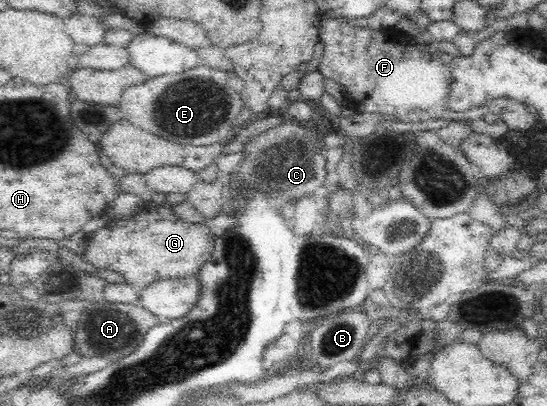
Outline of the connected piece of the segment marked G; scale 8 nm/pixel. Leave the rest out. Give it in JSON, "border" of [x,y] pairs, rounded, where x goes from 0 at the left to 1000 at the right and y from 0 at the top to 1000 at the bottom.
{"border":[[[261,505],[261,517],[258,517],[258,522],[254,522],[247,537],[221,537],[221,542],[214,542],[214,547],[199,542],[194,557],[170,574],[166,594],[159,601],[152,626],[148,626],[148,635],[152,635],[154,645],[168,653],[174,665],[207,665],[207,670],[218,670],[221,680],[229,682],[232,697],[247,704],[250,712],[265,709],[287,690],[335,685],[344,682],[346,677],[358,677],[360,665],[371,655],[371,645],[375,645],[378,638],[382,638],[382,631],[386,631],[393,584],[382,569],[382,562],[367,554],[367,549],[335,547],[335,542],[327,539],[320,525],[316,525],[314,510],[316,505],[313,510],[309,510],[309,505]]]}

